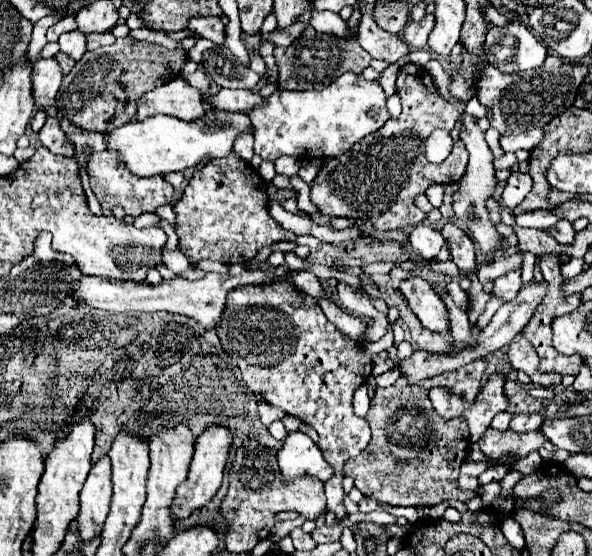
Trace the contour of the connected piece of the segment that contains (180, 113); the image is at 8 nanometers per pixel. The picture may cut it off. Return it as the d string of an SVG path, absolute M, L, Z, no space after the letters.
M174 78L152 92L144 94L138 100L138 112L136 120L144 120L156 114L164 116L174 116L184 122L196 122L200 120L206 110L204 110L204 94L190 86L188 80L184 78Z

